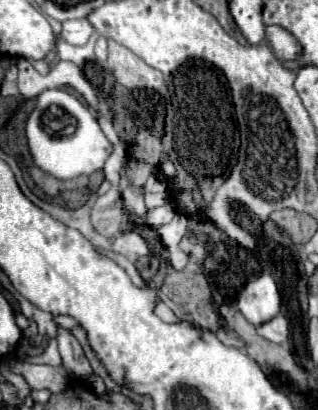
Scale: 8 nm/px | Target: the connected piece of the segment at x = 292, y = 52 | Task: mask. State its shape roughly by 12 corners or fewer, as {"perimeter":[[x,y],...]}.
{"perimeter":[[267,26],[267,40],[279,60],[293,60],[299,42],[281,26]]}

